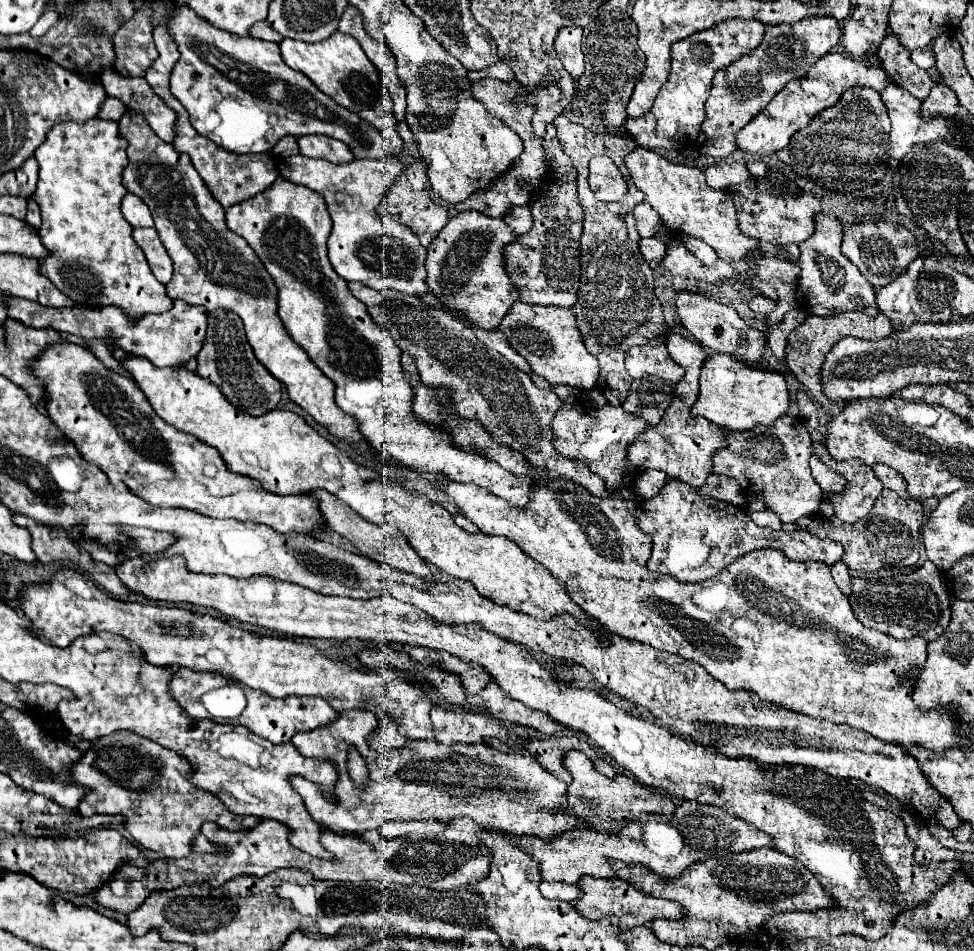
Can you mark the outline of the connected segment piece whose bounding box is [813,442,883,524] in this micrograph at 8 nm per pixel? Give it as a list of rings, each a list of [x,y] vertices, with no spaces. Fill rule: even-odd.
[[[815,442],[815,456],[819,456],[831,470],[843,474],[847,478],[847,488],[841,494],[831,496],[831,504],[835,508],[835,516],[841,522],[853,524],[863,518],[863,514],[869,514],[869,510],[875,504],[875,498],[879,496],[879,490],[883,490],[883,484],[877,480],[873,468],[867,464],[861,464],[861,460],[845,460],[835,462],[825,444]]]

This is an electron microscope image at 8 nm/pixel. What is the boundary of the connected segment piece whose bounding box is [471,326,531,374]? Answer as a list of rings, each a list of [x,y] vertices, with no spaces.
[[[473,326],[471,330],[475,332],[475,336],[477,336],[485,346],[497,350],[497,352],[503,354],[509,362],[513,362],[517,368],[521,368],[523,372],[531,374],[531,368],[529,368],[529,364],[525,362],[525,358],[523,358],[521,354],[517,354],[517,352],[509,346],[507,338],[505,338],[501,332],[497,332],[497,330],[495,330],[495,332],[489,332],[489,330],[483,330],[483,328],[477,328],[477,326]]]

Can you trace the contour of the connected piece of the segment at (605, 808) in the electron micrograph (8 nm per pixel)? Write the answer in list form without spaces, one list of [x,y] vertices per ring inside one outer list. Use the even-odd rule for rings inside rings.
[[[569,752],[565,756],[565,766],[573,774],[573,782],[569,784],[569,800],[573,800],[573,806],[581,808],[585,816],[589,816],[589,808],[585,808],[581,796],[587,798],[589,804],[593,804],[593,816],[597,816],[599,832],[619,832],[623,828],[623,816],[635,816],[647,812],[647,814],[661,814],[672,818],[675,814],[675,802],[665,794],[661,794],[659,790],[653,790],[629,776],[617,776],[615,780],[609,780],[607,776],[599,774],[589,762],[589,758],[585,758],[585,754],[581,752]]]

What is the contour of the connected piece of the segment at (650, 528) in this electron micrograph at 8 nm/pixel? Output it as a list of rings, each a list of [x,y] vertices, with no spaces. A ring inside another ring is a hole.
[[[681,480],[667,482],[655,498],[641,502],[633,516],[639,528],[653,538],[653,554],[647,562],[647,568],[651,572],[673,576],[679,582],[709,580],[745,552],[771,546],[783,550],[791,560],[799,562],[819,560],[827,566],[833,566],[835,562],[843,560],[843,546],[837,542],[821,540],[805,530],[777,532],[771,528],[761,528],[743,508],[717,498],[703,498],[697,494],[697,488]]]

